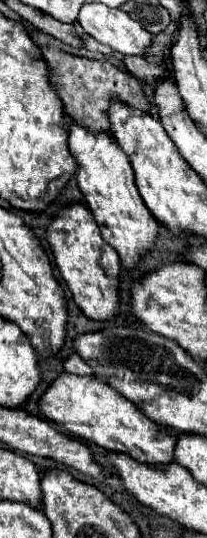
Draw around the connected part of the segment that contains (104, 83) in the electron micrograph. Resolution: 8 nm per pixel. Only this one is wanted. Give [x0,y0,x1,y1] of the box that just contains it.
[43,49,151,135]

